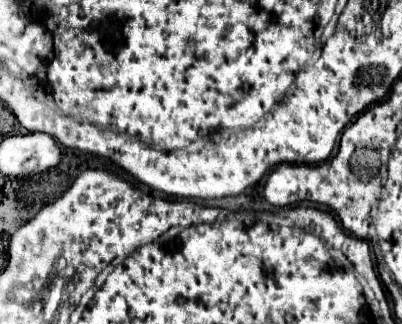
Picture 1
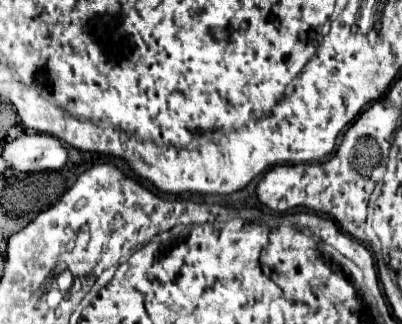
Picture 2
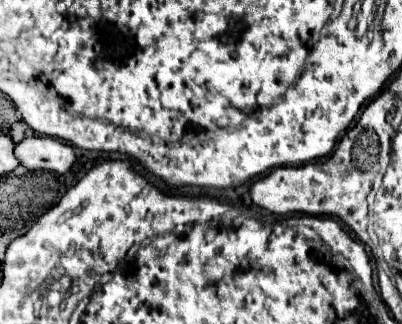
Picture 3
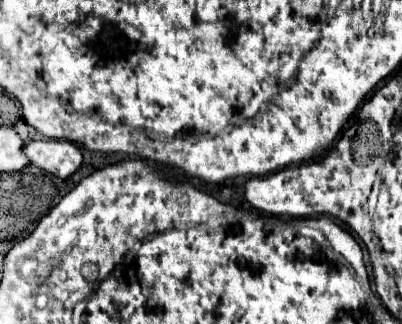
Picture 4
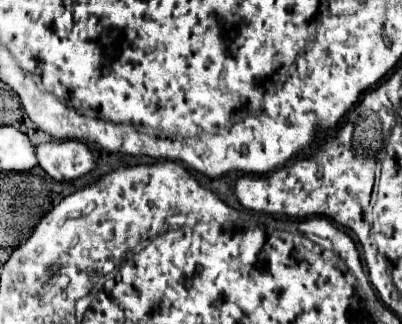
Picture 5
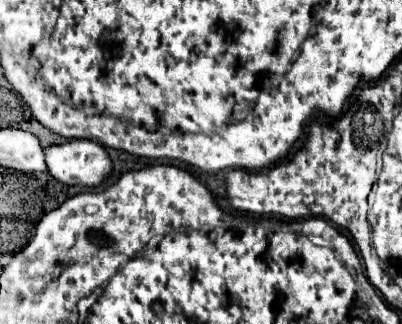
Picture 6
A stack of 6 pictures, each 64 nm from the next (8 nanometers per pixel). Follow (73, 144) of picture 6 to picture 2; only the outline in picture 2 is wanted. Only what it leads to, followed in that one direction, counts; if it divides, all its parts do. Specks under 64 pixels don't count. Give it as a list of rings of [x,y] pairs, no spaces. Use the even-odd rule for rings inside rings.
[[[24,134],[4,144],[2,158],[14,172],[42,172],[60,170],[68,154],[58,138],[48,134]]]

